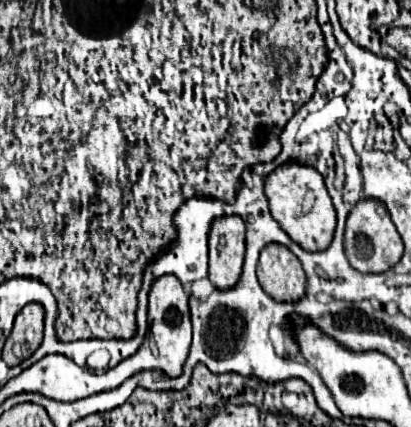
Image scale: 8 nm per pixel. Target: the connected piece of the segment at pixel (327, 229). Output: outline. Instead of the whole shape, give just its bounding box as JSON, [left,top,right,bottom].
[265,161,337,251]

